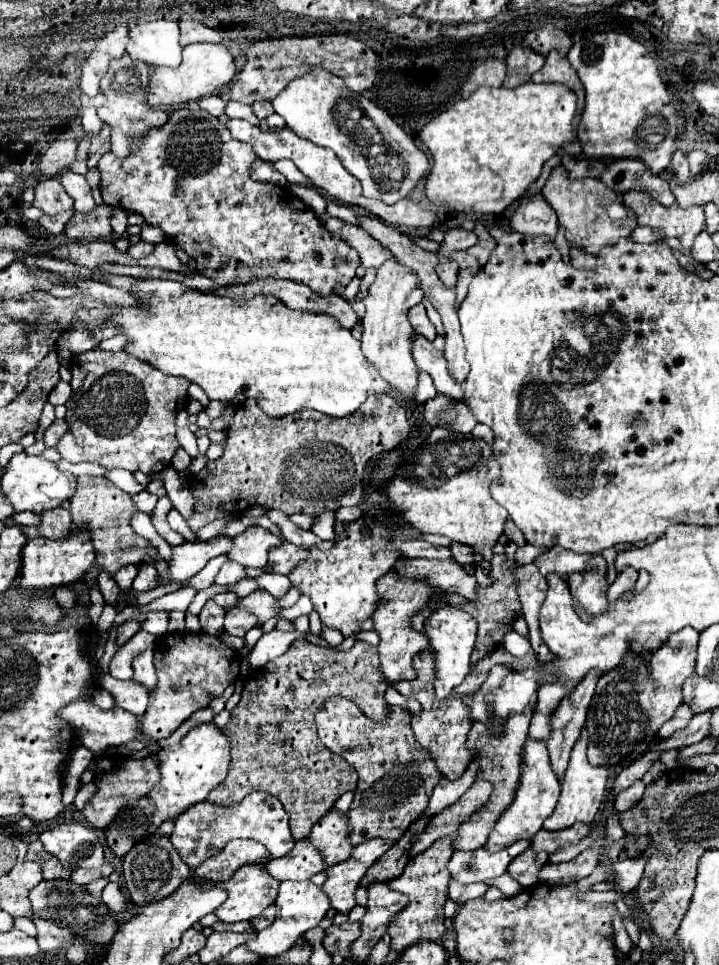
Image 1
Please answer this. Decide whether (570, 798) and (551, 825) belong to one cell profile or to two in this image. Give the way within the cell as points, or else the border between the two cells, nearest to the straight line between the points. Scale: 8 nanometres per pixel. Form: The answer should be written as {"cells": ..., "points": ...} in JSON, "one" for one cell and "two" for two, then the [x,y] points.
{"cells":"one","points":[[566,815]]}

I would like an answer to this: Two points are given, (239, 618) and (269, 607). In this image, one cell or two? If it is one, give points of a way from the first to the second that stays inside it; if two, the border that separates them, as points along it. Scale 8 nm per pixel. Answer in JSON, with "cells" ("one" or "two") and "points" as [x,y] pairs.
{"cells":"two","points":[[237,605],[249,609],[252,613],[254,613],[254,615],[257,615],[258,623],[260,625]]}

